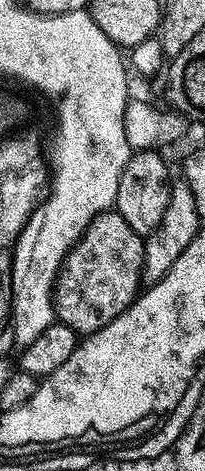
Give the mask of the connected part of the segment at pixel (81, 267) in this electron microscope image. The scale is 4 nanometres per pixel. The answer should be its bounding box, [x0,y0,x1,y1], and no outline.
[52,211,144,335]

